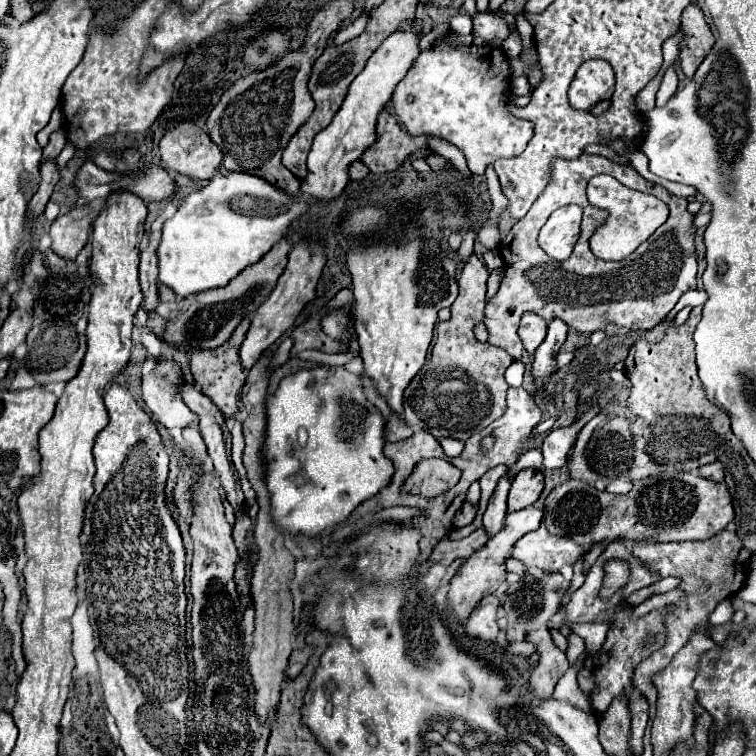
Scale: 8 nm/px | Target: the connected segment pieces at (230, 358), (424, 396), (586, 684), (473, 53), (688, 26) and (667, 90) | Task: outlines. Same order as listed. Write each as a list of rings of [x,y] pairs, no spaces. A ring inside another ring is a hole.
[[[245,318],[233,332],[230,341],[224,343],[222,347],[214,350],[196,348],[190,354],[190,369],[192,375],[194,375],[196,385],[200,385],[200,391],[206,397],[210,397],[216,403],[216,407],[230,419],[234,419],[236,413],[240,411],[240,407],[238,407],[238,403],[240,403],[240,389],[242,389],[242,385],[246,381],[246,375],[244,375],[244,367],[242,367],[239,358],[239,349],[249,327],[250,320]]]
[[[472,253],[458,281],[460,295],[450,307],[452,317],[450,321],[438,323],[430,361],[422,365],[404,391],[404,421],[412,429],[424,429],[424,421],[440,421],[442,437],[466,441],[474,435],[474,423],[476,431],[482,431],[506,411],[508,383],[504,381],[504,371],[514,363],[514,357],[490,343],[480,343],[472,333],[472,327],[480,323],[486,305],[486,279],[488,269]]]
[[[582,669],[578,673],[578,683],[580,683],[580,689],[584,693],[590,693],[594,689],[594,671],[592,669]]]
[[[440,39],[428,51],[418,55],[408,75],[398,83],[392,95],[394,115],[410,135],[442,137],[448,143],[456,145],[464,153],[468,169],[474,175],[482,175],[486,171],[486,165],[494,163],[496,159],[520,155],[534,135],[534,125],[506,111],[510,101],[510,77],[512,77],[508,61],[510,59],[506,51],[494,45],[456,45]],[[406,95],[414,95],[416,97],[414,103],[408,103]]]
[[[690,3],[682,11],[680,25],[682,41],[680,41],[680,67],[688,79],[696,73],[698,65],[704,61],[706,53],[714,45],[714,37],[710,33],[708,23],[704,21],[704,13],[696,3]]]
[[[670,65],[670,67],[664,71],[660,89],[658,89],[658,93],[656,93],[656,107],[666,105],[666,101],[676,93],[676,89],[678,89],[678,75],[676,75],[674,67]]]

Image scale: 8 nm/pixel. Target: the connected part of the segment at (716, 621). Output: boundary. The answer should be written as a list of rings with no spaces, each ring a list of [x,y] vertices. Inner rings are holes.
[[[730,599],[720,601],[718,607],[716,607],[716,611],[710,613],[710,623],[712,625],[722,625],[722,623],[726,623],[726,621],[732,619],[732,613],[734,613],[734,609],[730,605]]]

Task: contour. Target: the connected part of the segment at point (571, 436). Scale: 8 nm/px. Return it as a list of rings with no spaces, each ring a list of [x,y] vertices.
[[[580,423],[562,427],[562,429],[552,429],[546,435],[546,439],[542,443],[542,457],[544,457],[546,469],[558,469],[558,467],[566,465],[568,453],[576,441],[578,431],[580,431]]]

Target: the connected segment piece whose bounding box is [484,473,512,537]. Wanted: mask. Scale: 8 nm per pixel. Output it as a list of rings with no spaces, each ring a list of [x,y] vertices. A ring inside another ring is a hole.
[[[504,473],[488,501],[488,507],[484,511],[484,529],[488,531],[488,535],[496,535],[498,529],[502,529],[502,523],[504,523],[504,517],[506,517],[506,497],[508,497],[508,491],[510,491],[510,485],[512,485],[512,479],[510,479],[510,473]]]

